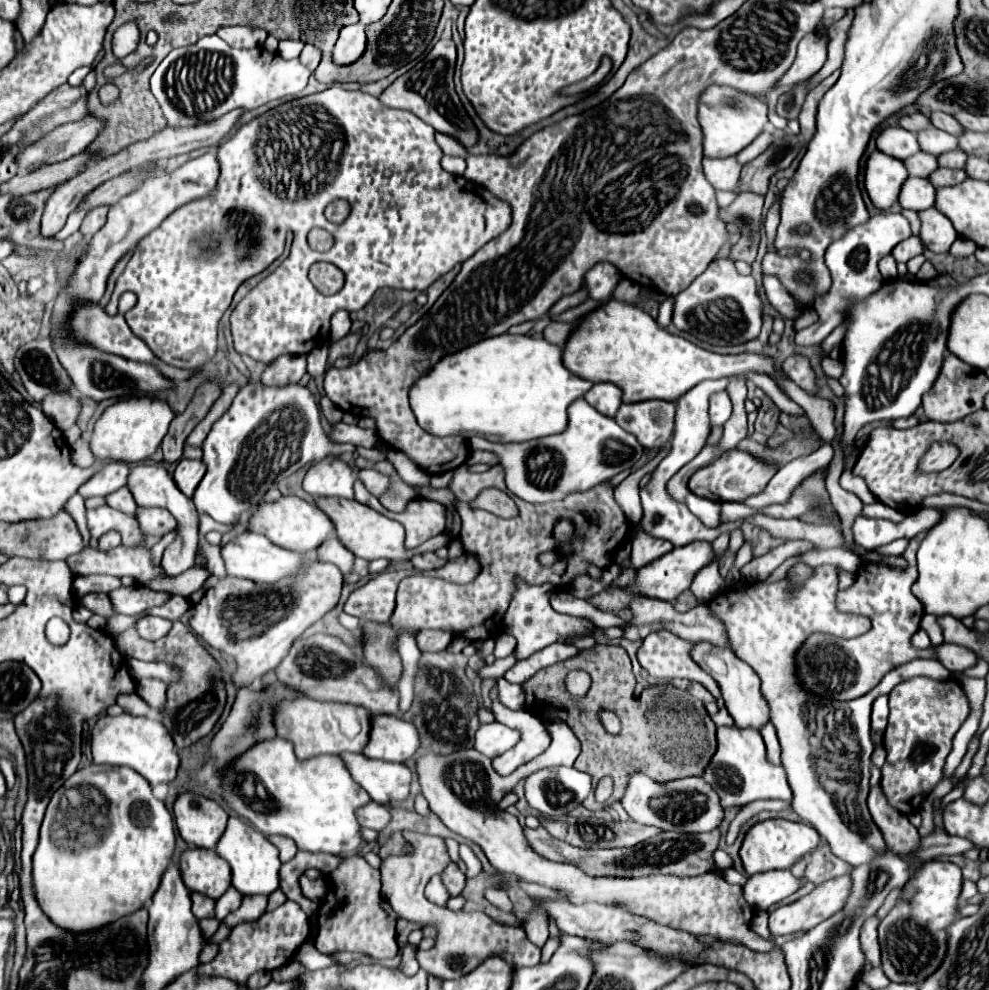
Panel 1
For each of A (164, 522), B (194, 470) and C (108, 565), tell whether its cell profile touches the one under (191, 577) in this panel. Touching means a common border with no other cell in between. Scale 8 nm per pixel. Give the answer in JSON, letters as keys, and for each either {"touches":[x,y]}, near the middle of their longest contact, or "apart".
{"A":"apart","B":"apart","C":{"touches":[156,577]}}

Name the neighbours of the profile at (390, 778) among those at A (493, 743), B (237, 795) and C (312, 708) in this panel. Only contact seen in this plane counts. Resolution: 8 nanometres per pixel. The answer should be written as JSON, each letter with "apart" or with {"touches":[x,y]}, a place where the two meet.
{"A":"apart","B":{"touches":[354,779]},"C":{"touches":[351,752]}}

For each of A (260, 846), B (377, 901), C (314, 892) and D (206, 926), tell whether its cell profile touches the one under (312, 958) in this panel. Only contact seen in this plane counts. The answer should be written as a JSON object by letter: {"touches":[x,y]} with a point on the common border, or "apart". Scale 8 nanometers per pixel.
{"A":"apart","B":{"touches":[317,949]},"C":"apart","D":"apart"}

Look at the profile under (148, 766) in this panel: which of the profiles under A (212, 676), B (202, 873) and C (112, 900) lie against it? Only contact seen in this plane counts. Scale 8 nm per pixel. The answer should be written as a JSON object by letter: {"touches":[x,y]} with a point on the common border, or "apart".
{"A":{"touches":[168,732]},"B":"apart","C":{"touches":[123,765]}}

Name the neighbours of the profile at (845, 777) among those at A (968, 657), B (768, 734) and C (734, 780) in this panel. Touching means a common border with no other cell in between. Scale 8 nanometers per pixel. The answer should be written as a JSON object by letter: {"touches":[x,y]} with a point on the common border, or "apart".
{"A":{"touches":[942,665]},"B":{"touches":[778,740]},"C":{"touches":[788,783]}}

